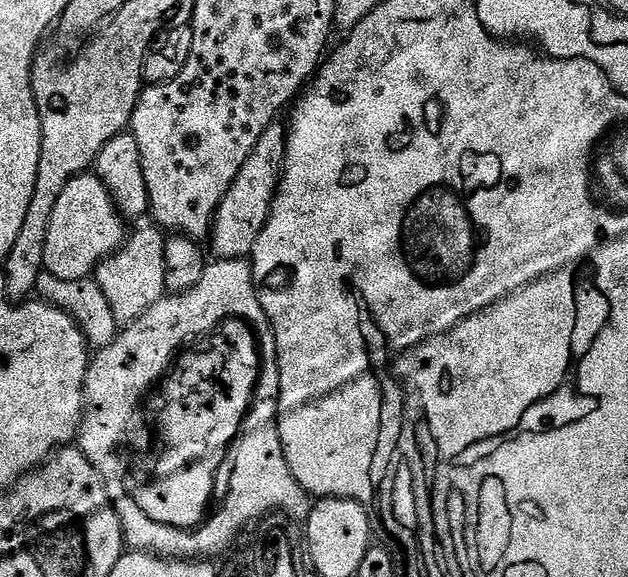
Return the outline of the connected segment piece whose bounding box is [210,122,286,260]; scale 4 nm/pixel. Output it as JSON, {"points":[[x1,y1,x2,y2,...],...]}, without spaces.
{"points":[[273,122,262,134,262,138,258,138,246,162,242,162,234,182,228,187,218,206,216,219,212,222,210,241,212,240,212,248,219,259,243,260,251,257,254,246,258,242,258,234,262,234,268,221,272,200,276,197,276,189,280,187,285,147,285,125]]}

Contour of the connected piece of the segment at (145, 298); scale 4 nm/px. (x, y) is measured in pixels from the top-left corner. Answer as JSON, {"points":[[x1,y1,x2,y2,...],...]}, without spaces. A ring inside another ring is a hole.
{"points":[[156,226,142,228,105,260,94,273,106,301,113,310,117,325,127,326,138,319,149,306,165,295,165,233]]}

